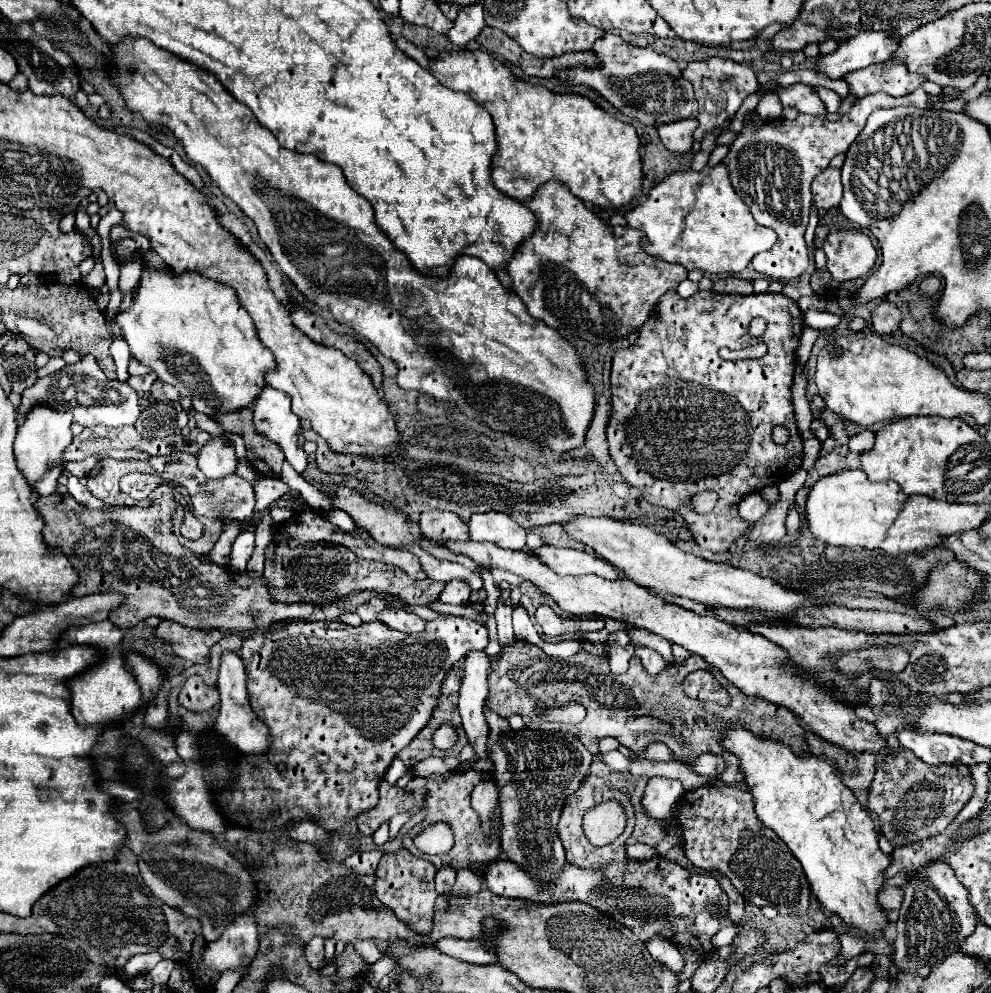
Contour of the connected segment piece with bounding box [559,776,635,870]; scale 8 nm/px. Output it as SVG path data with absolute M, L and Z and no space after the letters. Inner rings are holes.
M587 776L583 780L583 786L579 786L571 796L567 796L567 804L563 804L563 812L561 812L561 820L559 820L559 838L563 842L563 848L565 848L565 854L567 854L567 862L569 864L575 864L579 868L585 868L585 870L601 870L603 866L609 866L613 862L623 862L627 858L627 852L625 852L625 840L631 836L635 828L635 808L629 800L627 794L623 794L621 790L615 790L611 788L603 778L597 778L597 776ZM605 800L619 800L621 804L625 804L625 810L627 810L627 828L625 832L611 844L603 846L603 848L597 848L593 844L589 844L585 832L583 832L583 816L587 810L591 810L593 806L605 802Z

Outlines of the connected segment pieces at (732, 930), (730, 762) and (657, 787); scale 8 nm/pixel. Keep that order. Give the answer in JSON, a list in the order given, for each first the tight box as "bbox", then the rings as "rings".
[{"bbox":[713,926,737,948],"rings":[[[735,926],[721,928],[721,930],[713,936],[713,946],[715,946],[715,948],[721,948],[721,946],[731,944],[731,940],[735,938],[735,934],[737,934],[737,928],[735,928]]]},{"bbox":[723,752,743,786],"rings":[[[729,752],[723,754],[723,758],[727,760],[727,770],[723,772],[723,782],[725,784],[741,784],[743,786],[743,772],[739,772],[739,762],[735,760],[735,756],[731,756]]]},{"bbox":[643,776,683,855],"rings":[[[653,776],[643,794],[643,808],[651,818],[661,820],[661,826],[666,830],[665,838],[656,847],[660,855],[664,855],[668,850],[677,846],[681,842],[681,833],[674,823],[675,806],[683,794],[683,786],[679,780],[673,778],[661,778]]]}]

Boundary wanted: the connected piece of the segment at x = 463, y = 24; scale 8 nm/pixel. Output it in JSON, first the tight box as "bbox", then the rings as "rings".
{"bbox":[449,4,485,46],"rings":[[[475,4],[475,6],[467,6],[459,10],[457,20],[453,22],[453,28],[449,30],[449,40],[457,46],[465,46],[469,40],[473,40],[479,30],[485,26],[485,18],[483,18],[483,6]]]}

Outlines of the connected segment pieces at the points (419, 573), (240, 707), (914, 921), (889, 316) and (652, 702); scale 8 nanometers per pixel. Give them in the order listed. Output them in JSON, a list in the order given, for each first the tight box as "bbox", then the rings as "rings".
[{"bbox":[395,552,427,578],"rings":[[[397,552],[397,562],[395,562],[397,566],[403,566],[403,570],[411,576],[411,578],[425,578],[427,574],[425,574],[425,570],[423,570],[423,566],[421,566],[421,562],[419,562],[419,558],[417,556],[413,556],[411,552],[403,552],[403,556]]]},{"bbox":[215,652,269,754],"rings":[[[223,652],[221,670],[217,688],[221,692],[221,708],[219,718],[215,722],[215,728],[219,734],[223,734],[237,750],[245,754],[259,754],[269,746],[269,730],[259,722],[259,718],[253,714],[249,700],[247,700],[247,688],[245,688],[245,664],[235,652]]]},{"bbox":[895,860,975,970],"rings":[[[931,860],[919,866],[905,890],[905,900],[897,918],[895,964],[905,970],[919,966],[935,966],[945,956],[959,950],[961,942],[975,930],[975,908],[967,900],[967,890],[957,880],[953,868],[943,860]]]},{"bbox":[871,300,901,334],"rings":[[[883,300],[881,304],[877,304],[871,312],[871,326],[877,334],[895,332],[899,328],[899,322],[901,322],[901,312],[889,300]]]},{"bbox":[489,640,809,756],"rings":[[[517,640],[505,650],[505,660],[497,664],[495,670],[489,670],[489,708],[495,710],[501,718],[509,718],[511,714],[519,714],[527,726],[541,724],[535,706],[537,702],[547,706],[561,706],[569,700],[581,702],[587,708],[587,718],[583,720],[583,730],[579,740],[589,748],[591,754],[597,752],[599,740],[605,736],[617,738],[623,746],[637,752],[645,748],[645,744],[651,744],[653,738],[641,736],[635,732],[627,732],[623,728],[625,720],[629,716],[651,716],[661,722],[673,724],[673,734],[681,734],[679,746],[683,750],[689,750],[693,754],[701,752],[715,752],[723,754],[723,744],[719,744],[719,732],[725,732],[727,728],[745,728],[753,734],[771,738],[775,742],[787,744],[791,750],[795,750],[797,756],[809,756],[809,742],[805,738],[807,730],[803,724],[787,710],[779,708],[765,700],[755,700],[745,696],[739,688],[729,690],[731,704],[729,706],[717,706],[717,704],[705,704],[697,702],[693,698],[687,698],[681,682],[691,670],[707,668],[713,670],[711,664],[707,664],[701,656],[691,656],[689,660],[681,664],[667,666],[661,674],[653,676],[649,674],[641,660],[637,656],[631,658],[629,670],[621,676],[613,674],[607,664],[607,656],[593,656],[589,652],[579,652],[573,658],[549,658],[541,648]]]}]

